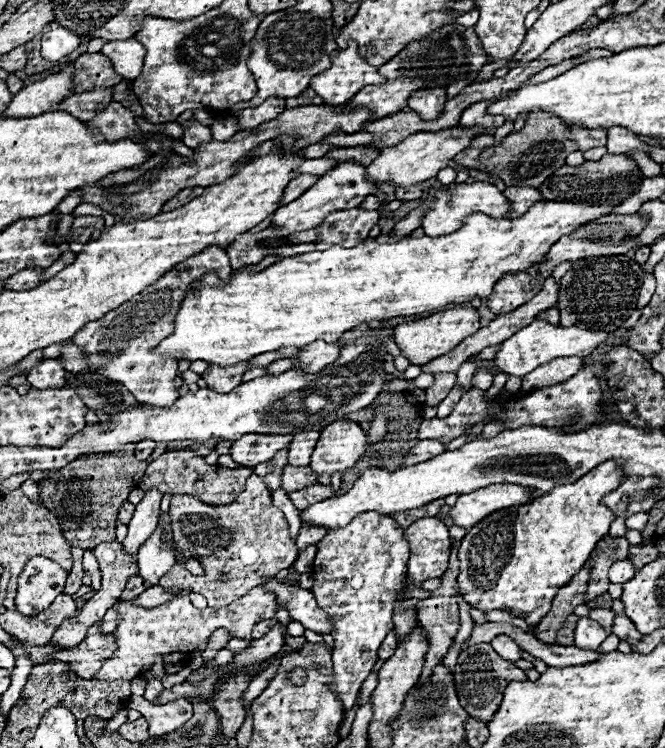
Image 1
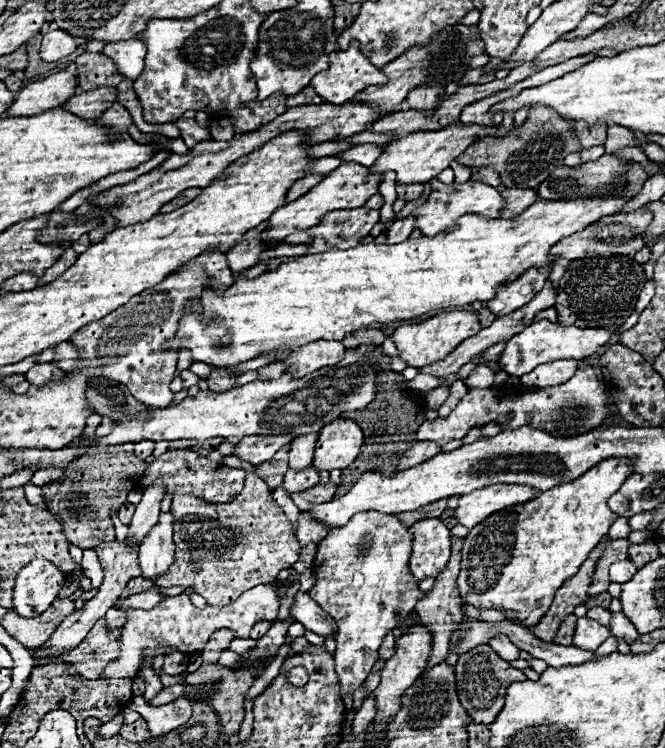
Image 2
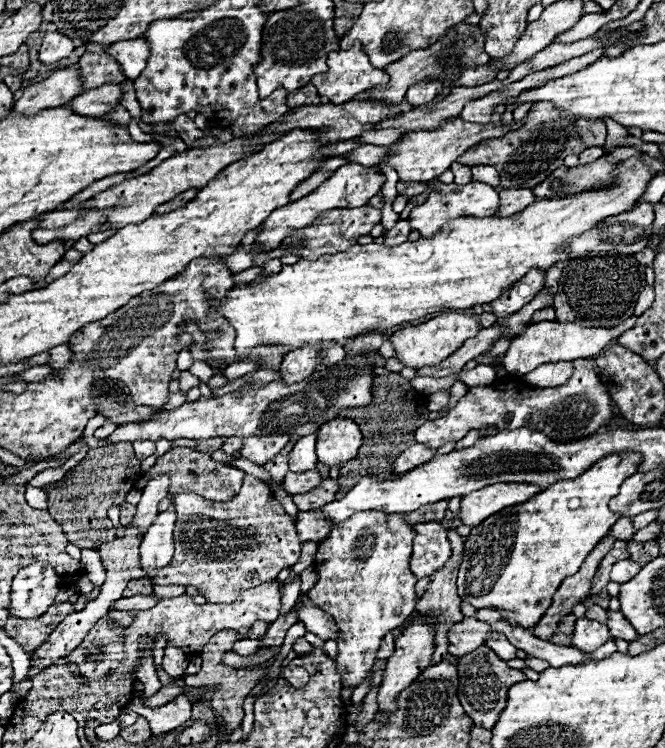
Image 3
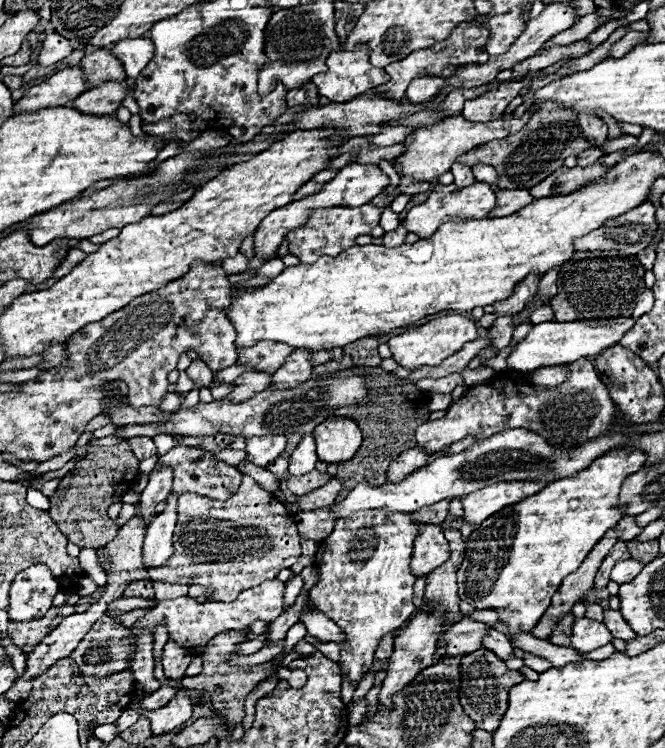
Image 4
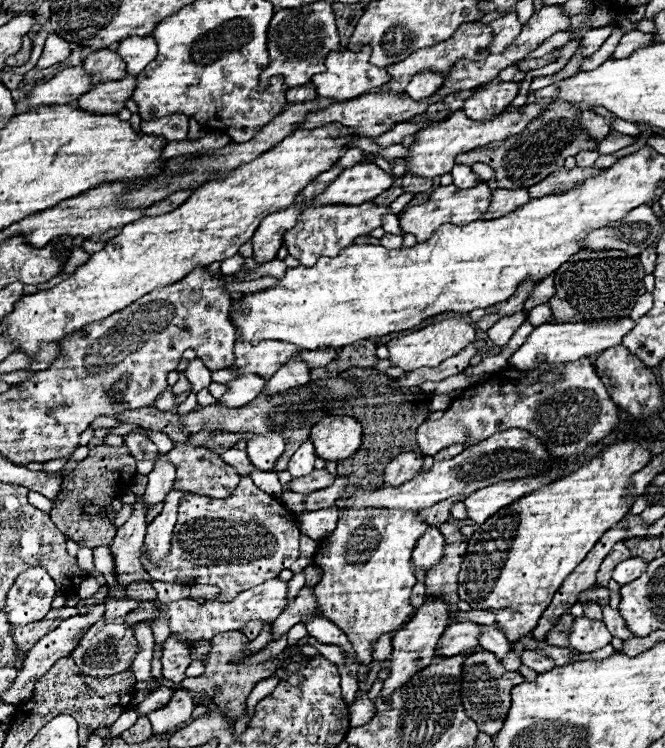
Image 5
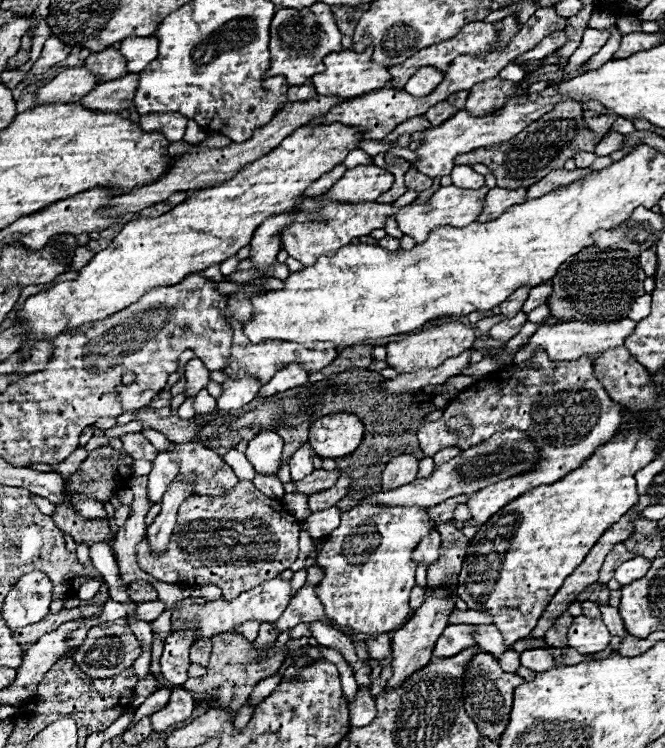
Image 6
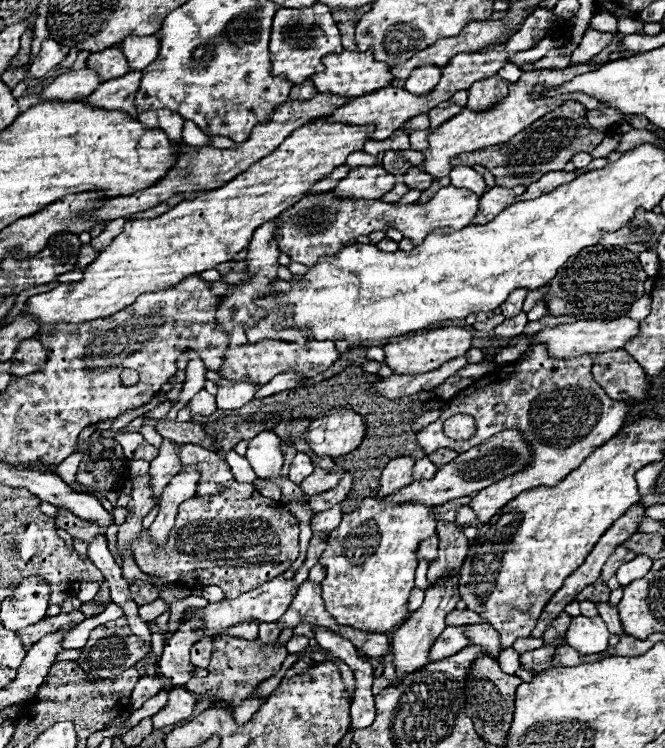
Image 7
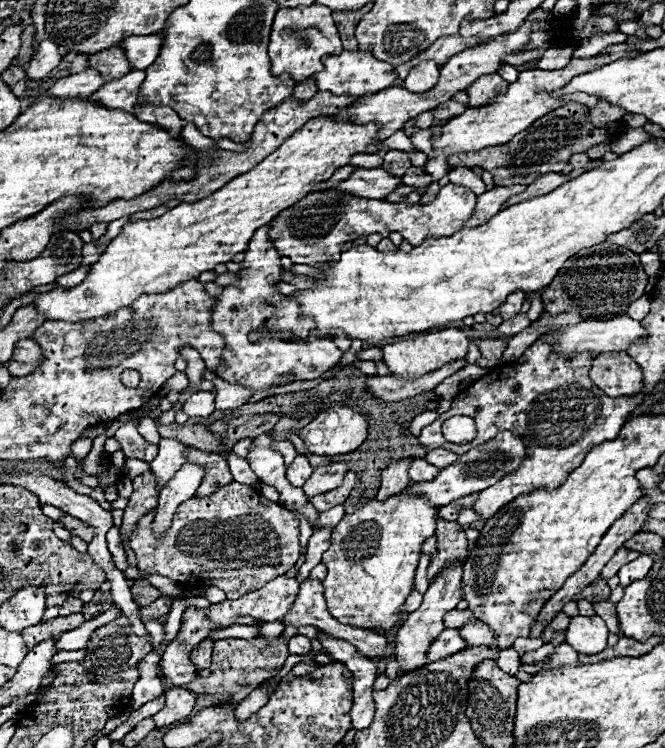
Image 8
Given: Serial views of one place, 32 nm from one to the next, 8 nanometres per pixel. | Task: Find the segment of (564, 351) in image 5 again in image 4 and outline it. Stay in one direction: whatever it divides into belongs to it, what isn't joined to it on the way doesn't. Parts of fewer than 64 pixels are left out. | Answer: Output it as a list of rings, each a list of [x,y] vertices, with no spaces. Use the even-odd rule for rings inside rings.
[[[626,318],[622,324],[614,326],[586,326],[578,322],[542,322],[532,326],[530,334],[516,344],[512,354],[508,356],[508,370],[516,372],[532,372],[540,366],[556,366],[576,362],[584,356],[598,356],[610,346],[616,346],[620,338],[634,326],[632,318]]]

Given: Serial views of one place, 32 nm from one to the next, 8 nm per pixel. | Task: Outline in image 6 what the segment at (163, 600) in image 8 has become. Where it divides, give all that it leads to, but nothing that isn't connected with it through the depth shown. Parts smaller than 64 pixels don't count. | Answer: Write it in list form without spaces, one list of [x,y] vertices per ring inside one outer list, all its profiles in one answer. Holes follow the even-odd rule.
[[[160,600],[146,602],[146,604],[140,604],[140,606],[138,606],[135,618],[146,622],[152,622],[152,620],[156,620],[164,610],[166,610],[166,604],[160,602]]]

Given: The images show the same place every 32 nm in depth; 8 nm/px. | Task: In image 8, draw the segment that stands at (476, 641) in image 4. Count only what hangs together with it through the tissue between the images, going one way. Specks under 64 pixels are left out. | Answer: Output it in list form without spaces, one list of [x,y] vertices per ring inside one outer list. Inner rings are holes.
[[[450,628],[450,630],[444,630],[428,648],[428,662],[434,662],[434,660],[442,660],[444,656],[452,656],[454,652],[460,652],[462,648],[466,648],[466,642],[462,640],[462,636],[458,634],[458,628]]]

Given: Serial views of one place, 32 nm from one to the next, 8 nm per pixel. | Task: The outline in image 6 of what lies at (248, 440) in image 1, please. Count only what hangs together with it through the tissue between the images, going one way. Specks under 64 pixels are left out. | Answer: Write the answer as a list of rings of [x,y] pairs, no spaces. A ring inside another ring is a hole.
[[[272,430],[260,432],[248,442],[246,458],[254,466],[256,474],[264,474],[264,476],[278,474],[282,462],[282,446],[284,446],[282,438]]]

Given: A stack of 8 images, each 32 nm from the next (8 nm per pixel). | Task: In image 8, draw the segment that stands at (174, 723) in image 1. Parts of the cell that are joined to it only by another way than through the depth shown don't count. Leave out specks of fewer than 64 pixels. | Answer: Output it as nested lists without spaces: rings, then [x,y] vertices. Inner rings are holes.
[[[170,688],[166,690],[166,704],[164,708],[152,718],[156,728],[162,728],[162,726],[168,726],[168,724],[174,724],[178,720],[184,720],[190,716],[192,708],[194,708],[194,702],[196,702],[196,696],[194,692],[186,690],[186,688]]]

